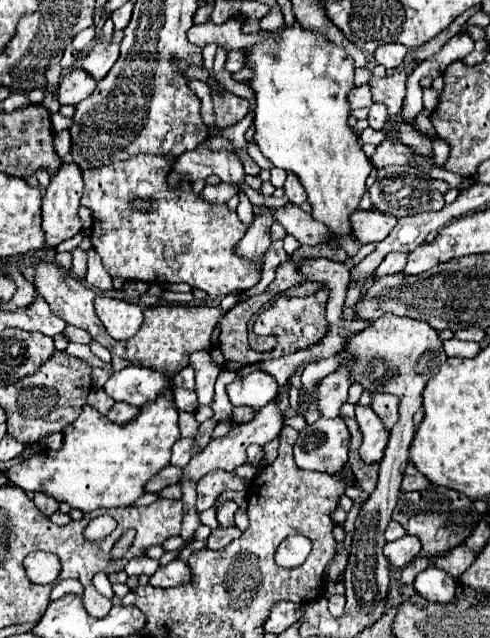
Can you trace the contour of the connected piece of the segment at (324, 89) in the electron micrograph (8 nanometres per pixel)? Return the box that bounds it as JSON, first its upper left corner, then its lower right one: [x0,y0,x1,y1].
[246,22,372,258]

